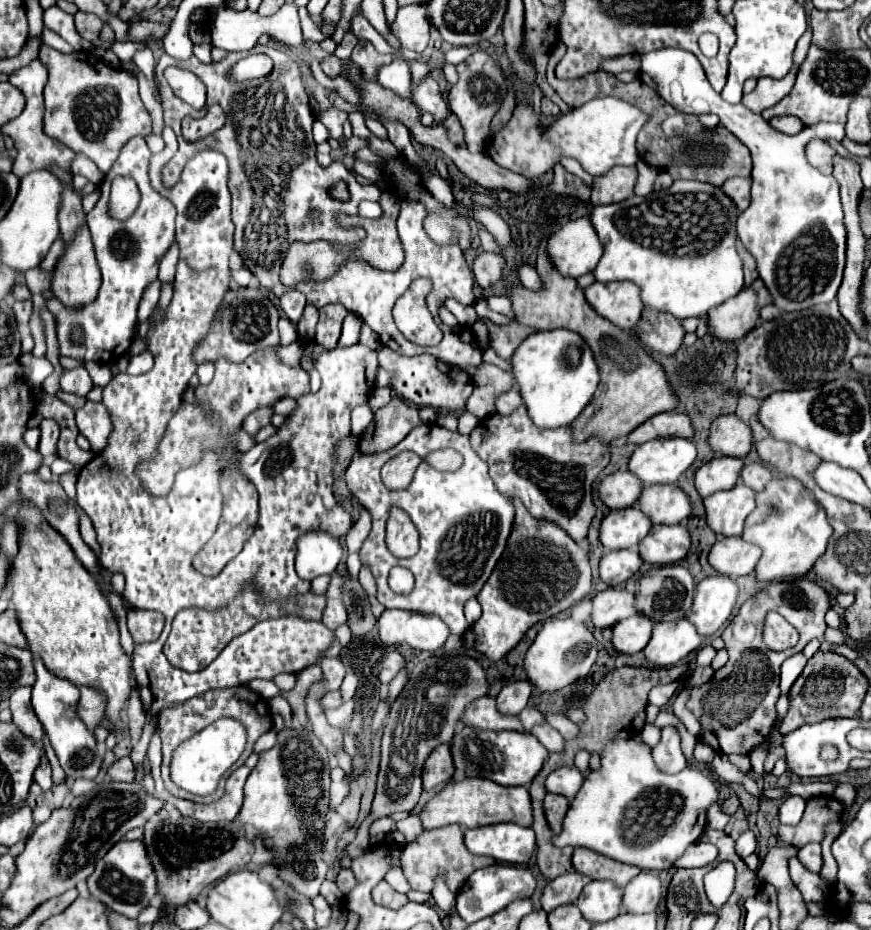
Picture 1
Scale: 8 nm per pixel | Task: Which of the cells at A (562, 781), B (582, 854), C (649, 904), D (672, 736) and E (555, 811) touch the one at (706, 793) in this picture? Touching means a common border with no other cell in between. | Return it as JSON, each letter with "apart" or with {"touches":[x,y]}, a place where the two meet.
{"A":{"touches":[580,788]},"B":{"touches":[608,856]},"C":{"touches":[650,870]},"D":{"touches":[663,770]},"E":{"touches":[564,818]}}

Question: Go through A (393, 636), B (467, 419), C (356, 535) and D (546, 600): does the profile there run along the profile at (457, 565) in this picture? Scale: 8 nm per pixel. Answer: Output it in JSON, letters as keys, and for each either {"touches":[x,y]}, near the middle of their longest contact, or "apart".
{"A":{"touches":[425,613]},"B":{"touches":[462,433]},"C":{"touches":[371,521]},"D":{"touches":[502,553]}}

